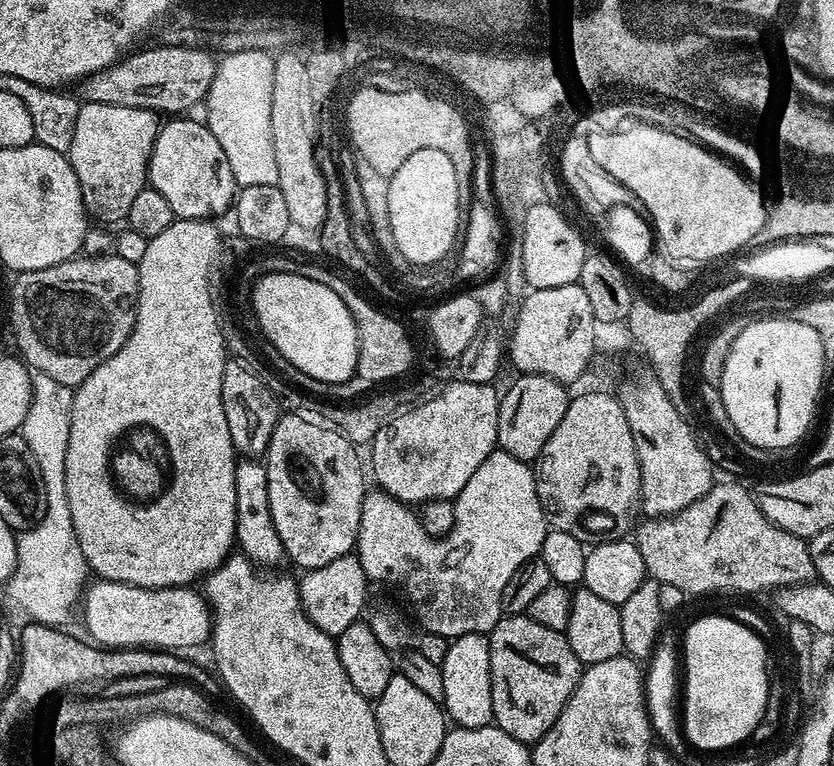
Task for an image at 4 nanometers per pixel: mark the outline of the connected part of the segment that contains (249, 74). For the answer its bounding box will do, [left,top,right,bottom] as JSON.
[206,48,278,188]

